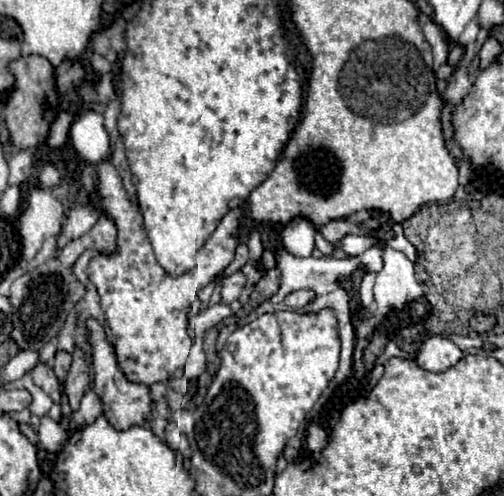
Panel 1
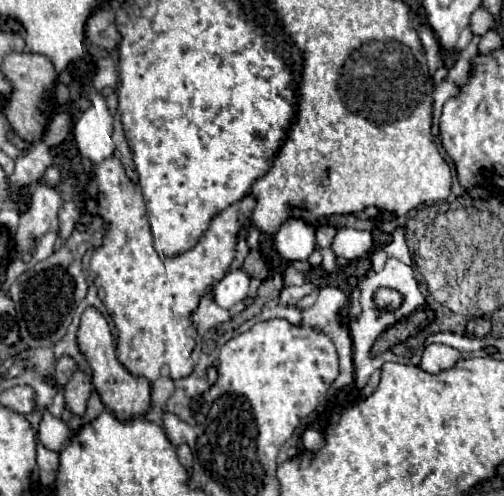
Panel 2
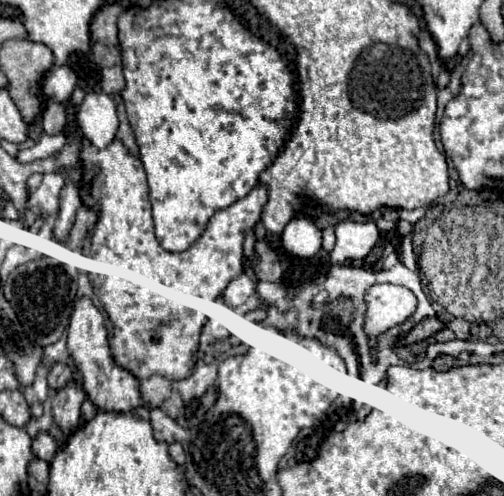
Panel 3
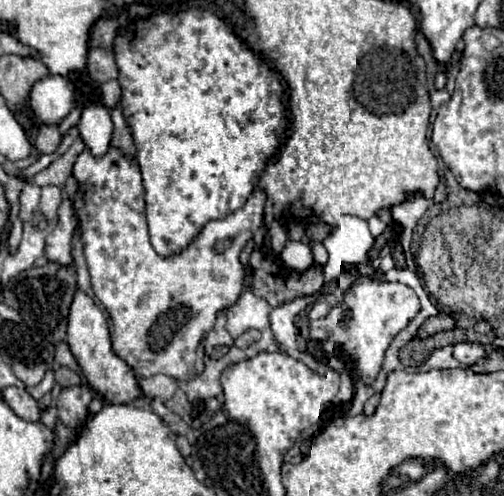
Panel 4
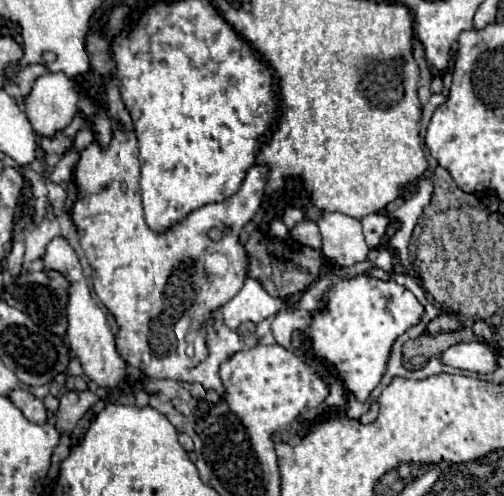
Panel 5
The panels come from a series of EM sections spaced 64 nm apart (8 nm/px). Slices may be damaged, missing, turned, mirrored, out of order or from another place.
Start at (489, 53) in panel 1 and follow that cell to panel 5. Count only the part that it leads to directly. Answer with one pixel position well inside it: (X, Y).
(486, 14)

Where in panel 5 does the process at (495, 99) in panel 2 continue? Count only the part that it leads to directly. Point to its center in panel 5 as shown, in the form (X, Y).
(501, 130)

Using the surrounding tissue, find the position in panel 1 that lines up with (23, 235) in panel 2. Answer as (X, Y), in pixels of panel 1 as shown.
(21, 237)

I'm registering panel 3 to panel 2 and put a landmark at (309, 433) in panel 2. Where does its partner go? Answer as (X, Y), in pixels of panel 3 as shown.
(308, 445)

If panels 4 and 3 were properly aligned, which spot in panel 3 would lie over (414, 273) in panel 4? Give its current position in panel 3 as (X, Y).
(416, 275)

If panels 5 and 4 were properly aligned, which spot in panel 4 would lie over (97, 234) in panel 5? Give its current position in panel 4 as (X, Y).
(94, 233)

